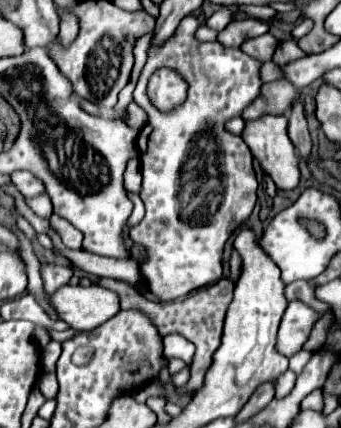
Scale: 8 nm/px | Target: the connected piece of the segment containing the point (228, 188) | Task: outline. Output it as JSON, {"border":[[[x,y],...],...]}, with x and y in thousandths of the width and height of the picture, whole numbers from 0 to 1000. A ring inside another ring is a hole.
{"border":[[[537,42],[501,93],[466,107],[455,126],[437,126],[390,215],[396,238],[437,266],[437,290],[402,322],[419,407],[408,458],[431,495],[378,547],[390,565],[425,579],[425,607],[408,626],[437,682],[472,706],[543,696],[560,678],[648,650],[654,575],[701,523],[730,509],[760,435],[724,336],[707,318],[672,313],[660,285],[677,271],[701,271],[701,257],[760,224],[771,201],[760,182],[765,145],[701,112],[572,93],[578,65],[578,42]],[[466,159],[513,164],[554,196],[548,238],[496,262],[449,252],[431,224],[431,192]]]}

